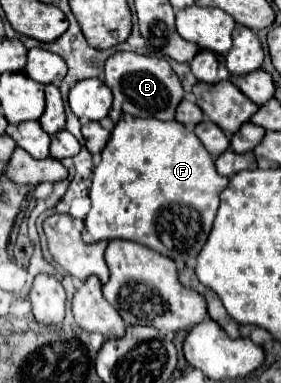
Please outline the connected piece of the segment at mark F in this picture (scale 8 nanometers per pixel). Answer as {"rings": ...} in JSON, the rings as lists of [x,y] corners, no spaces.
{"rings":[[[122,115],[110,135],[108,145],[102,151],[100,165],[94,167],[90,185],[92,207],[84,219],[82,239],[86,243],[96,243],[102,239],[136,241],[174,259],[178,265],[184,265],[186,259],[196,257],[202,251],[220,205],[218,195],[222,189],[226,189],[226,185],[228,179],[218,175],[214,159],[188,127],[178,121],[136,119]]]}

